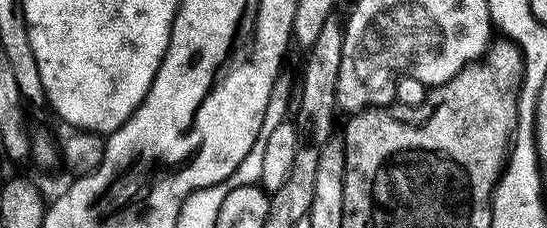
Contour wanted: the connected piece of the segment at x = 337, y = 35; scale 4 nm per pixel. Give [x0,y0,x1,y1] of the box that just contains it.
[295,20,345,144]

